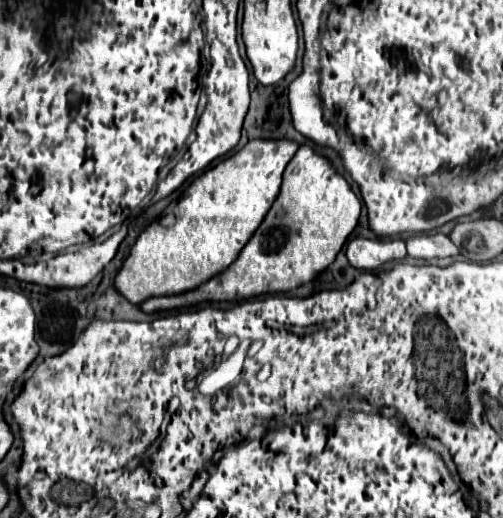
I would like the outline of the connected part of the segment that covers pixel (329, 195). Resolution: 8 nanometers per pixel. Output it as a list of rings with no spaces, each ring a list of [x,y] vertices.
[[[303,144],[293,160],[287,164],[277,200],[273,202],[265,220],[245,244],[237,260],[199,288],[173,296],[147,298],[141,304],[141,310],[157,312],[191,306],[203,300],[227,302],[253,298],[253,294],[259,296],[293,290],[313,280],[329,264],[333,264],[349,234],[355,230],[359,214],[361,200],[353,192],[351,184],[335,170],[327,156],[321,156],[313,148]]]

